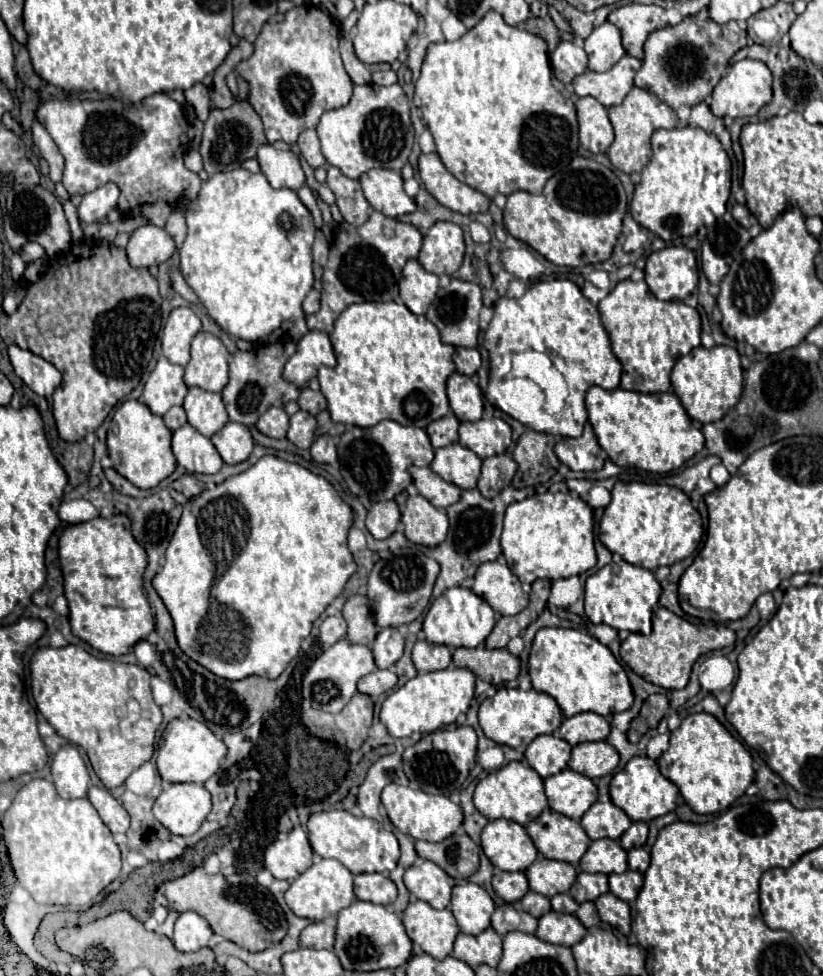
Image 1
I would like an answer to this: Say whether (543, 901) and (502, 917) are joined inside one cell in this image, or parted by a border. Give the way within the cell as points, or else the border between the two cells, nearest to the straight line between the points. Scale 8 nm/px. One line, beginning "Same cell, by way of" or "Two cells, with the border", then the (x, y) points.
Two cells, with the border (518, 905), (523, 911), (528, 912), (531, 916), (534, 916), (538, 919)

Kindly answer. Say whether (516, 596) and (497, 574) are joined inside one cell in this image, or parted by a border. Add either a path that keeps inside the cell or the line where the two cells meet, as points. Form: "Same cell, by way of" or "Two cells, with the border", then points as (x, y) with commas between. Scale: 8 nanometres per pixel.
Same cell, by way of (509, 589), (504, 574)

